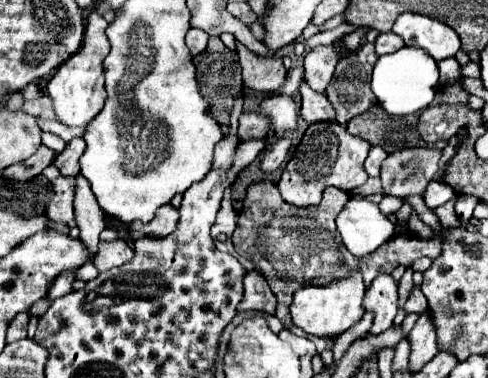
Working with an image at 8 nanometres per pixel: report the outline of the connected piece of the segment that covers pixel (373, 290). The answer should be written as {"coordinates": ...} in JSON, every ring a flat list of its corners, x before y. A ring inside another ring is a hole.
{"coordinates":[[379,274,371,282,363,302,365,310,375,314,373,326,369,330,371,334,381,334,393,324,393,318,397,314,397,298,399,298,397,290,399,290,399,284,391,274]]}

